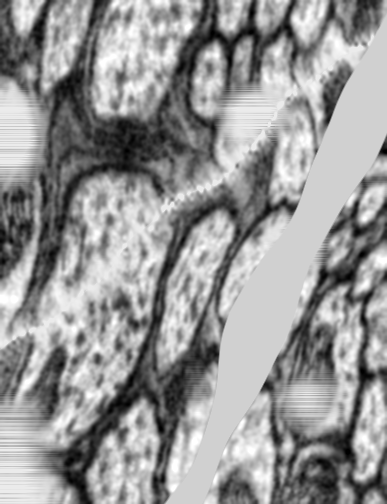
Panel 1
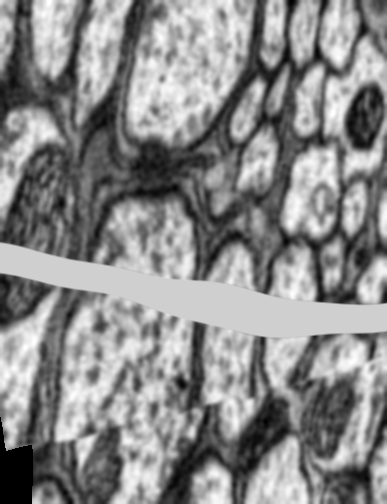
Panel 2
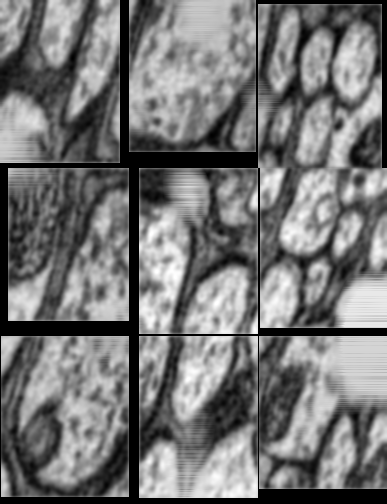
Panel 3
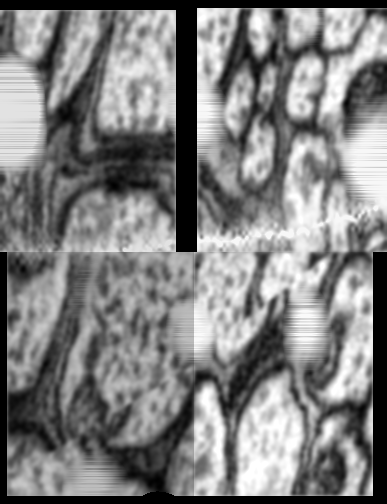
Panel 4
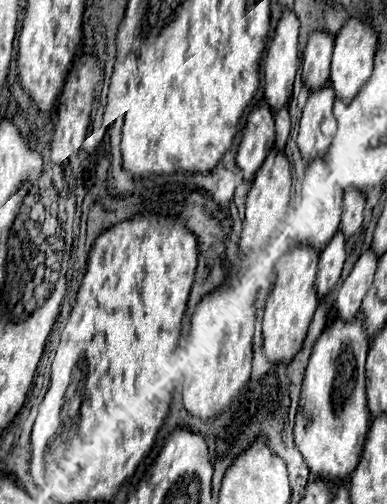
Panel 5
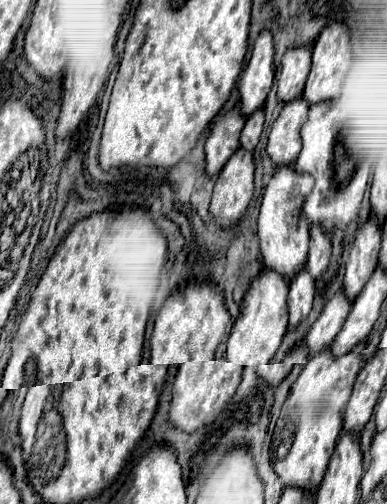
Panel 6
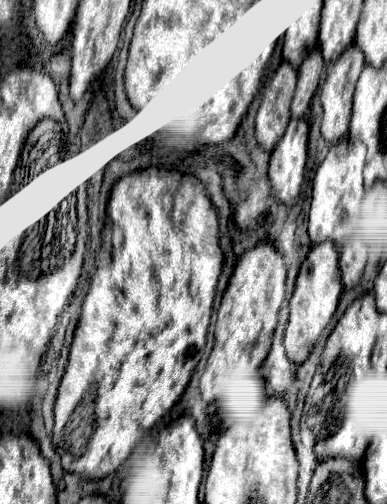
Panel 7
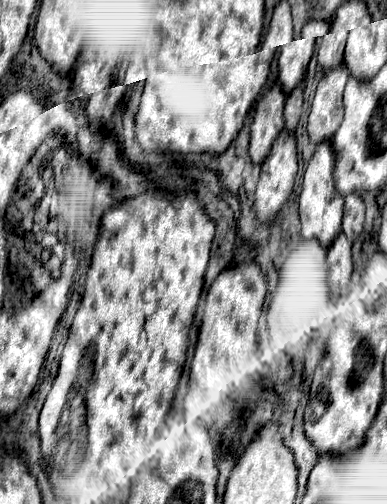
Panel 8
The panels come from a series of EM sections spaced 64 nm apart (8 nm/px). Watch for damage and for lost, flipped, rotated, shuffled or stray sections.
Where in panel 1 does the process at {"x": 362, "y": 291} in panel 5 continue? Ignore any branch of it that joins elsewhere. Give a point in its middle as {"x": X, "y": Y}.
{"x": 371, "y": 270}

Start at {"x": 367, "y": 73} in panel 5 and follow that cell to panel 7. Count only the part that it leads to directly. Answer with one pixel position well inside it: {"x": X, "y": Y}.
{"x": 384, "y": 16}

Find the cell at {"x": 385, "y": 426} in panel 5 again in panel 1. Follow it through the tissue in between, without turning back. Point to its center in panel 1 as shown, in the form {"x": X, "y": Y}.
{"x": 369, "y": 443}

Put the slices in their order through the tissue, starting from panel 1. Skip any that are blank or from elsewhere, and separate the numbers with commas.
1, 7, 2, 3, 4, 6, 8, 5

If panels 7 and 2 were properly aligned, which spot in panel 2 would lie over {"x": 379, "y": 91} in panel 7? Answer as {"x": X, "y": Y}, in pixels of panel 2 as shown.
{"x": 344, "y": 90}

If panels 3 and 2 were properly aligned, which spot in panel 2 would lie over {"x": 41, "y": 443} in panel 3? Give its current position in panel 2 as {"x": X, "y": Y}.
{"x": 105, "y": 484}

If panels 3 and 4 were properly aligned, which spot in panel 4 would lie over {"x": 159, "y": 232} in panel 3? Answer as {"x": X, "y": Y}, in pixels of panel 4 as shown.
{"x": 137, "y": 213}

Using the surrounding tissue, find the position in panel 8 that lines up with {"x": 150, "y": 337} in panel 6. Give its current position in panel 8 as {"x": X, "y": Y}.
{"x": 200, "y": 307}

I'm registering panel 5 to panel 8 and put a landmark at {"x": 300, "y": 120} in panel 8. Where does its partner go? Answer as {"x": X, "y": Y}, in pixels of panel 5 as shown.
{"x": 288, "y": 131}

